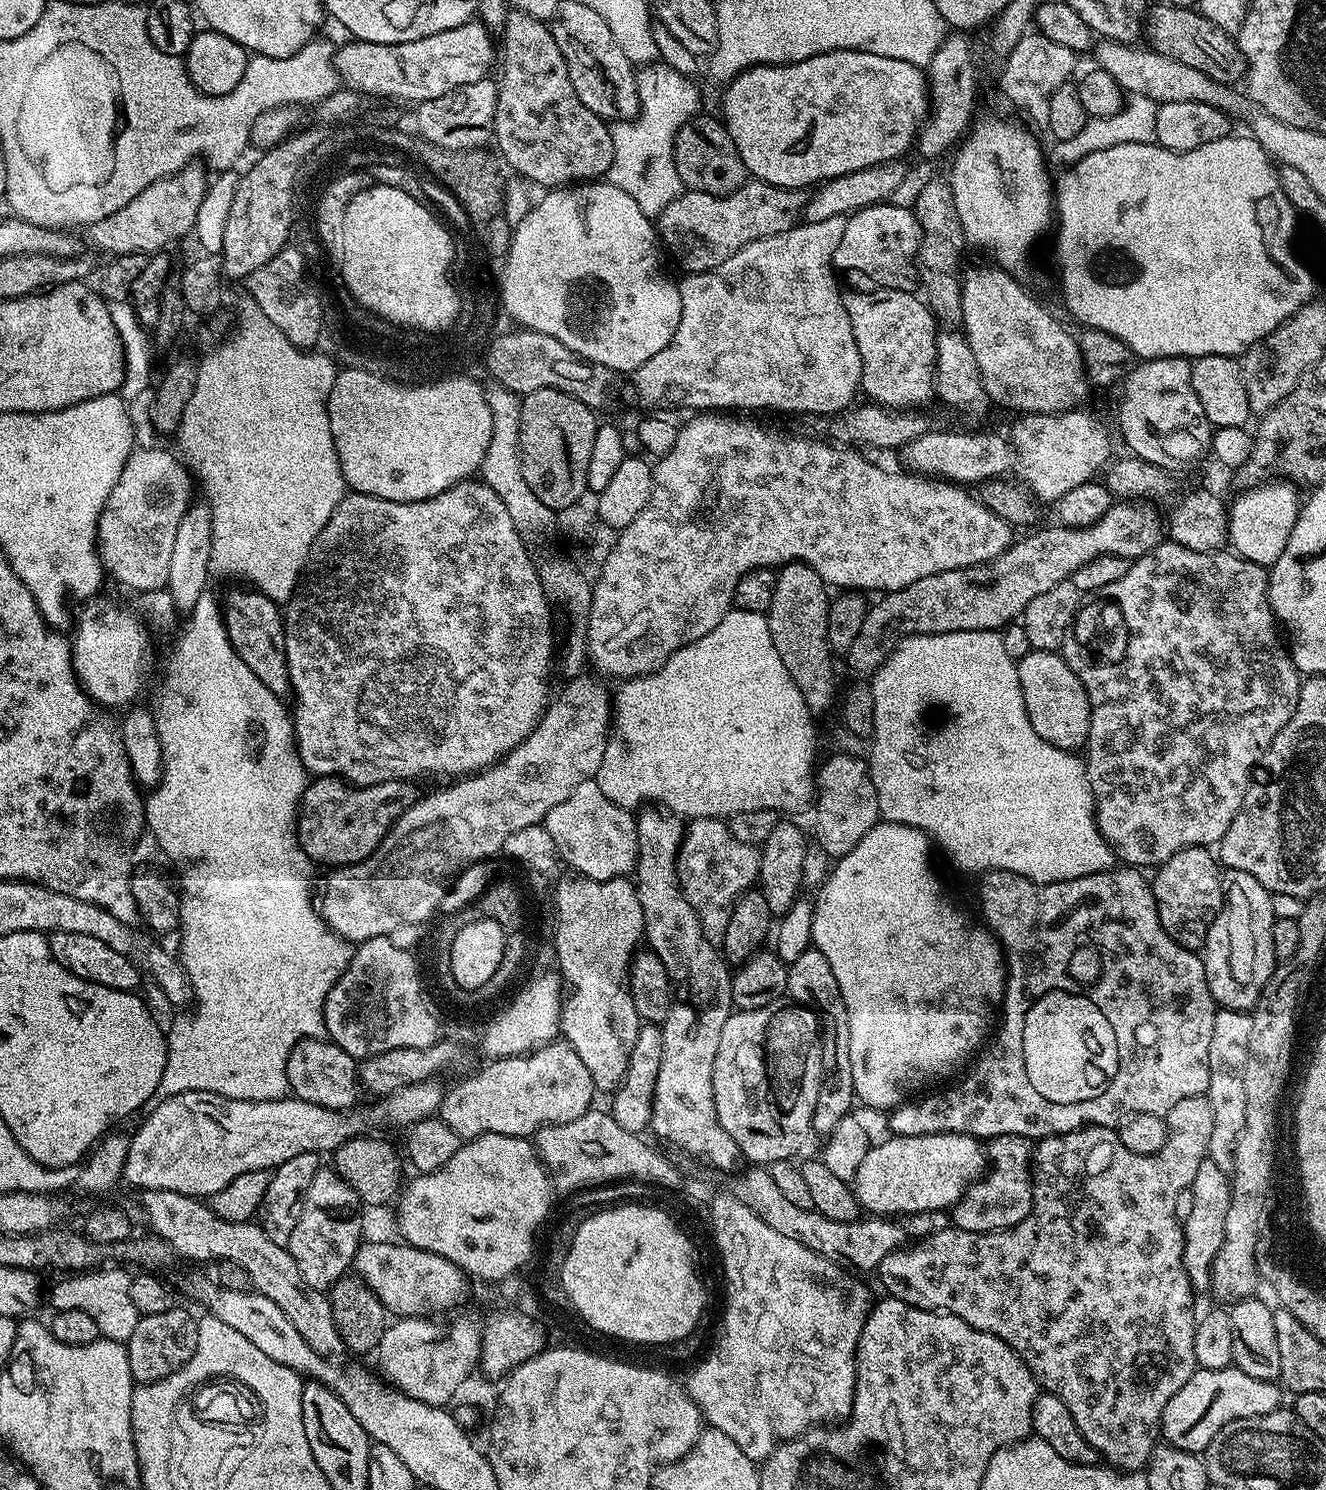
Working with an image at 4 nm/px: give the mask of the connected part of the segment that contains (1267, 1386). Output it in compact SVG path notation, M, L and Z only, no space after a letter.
M1234 1366L1222 1370L1197 1368L1190 1382L1166 1402L1160 1419L1160 1436L1163 1443L1178 1450L1203 1454L1222 1426L1230 1426L1230 1422L1238 1418L1254 1418L1277 1411L1281 1407L1280 1392L1279 1383L1250 1378L1250 1374L1242 1374L1242 1370Z

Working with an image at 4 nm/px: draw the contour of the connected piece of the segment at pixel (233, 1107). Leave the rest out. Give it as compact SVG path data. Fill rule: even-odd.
M427 1080L421 1084L414 1086L402 1086L402 1090L398 1090L394 1094L385 1096L375 1101L373 1108L368 1108L359 1116L356 1110L337 1110L334 1108L323 1108L322 1106L314 1106L314 1102L306 1102L305 1100L297 1100L295 1098L285 1098L282 1100L235 1100L234 1098L226 1098L219 1096L213 1092L187 1092L186 1094L174 1094L167 1096L166 1099L159 1101L155 1106L156 1109L145 1118L140 1124L140 1129L136 1133L131 1133L128 1142L128 1153L126 1154L126 1162L122 1173L123 1183L126 1185L133 1184L136 1190L170 1190L178 1194L186 1194L197 1198L210 1198L218 1190L222 1190L222 1186L230 1186L230 1182L234 1182L234 1178L238 1178L238 1174L250 1174L254 1170L262 1170L263 1172L274 1170L282 1162L290 1162L290 1158L294 1158L294 1154L306 1154L307 1152L315 1152L317 1154L335 1153L336 1149L342 1146L342 1142L353 1140L355 1136L361 1135L360 1120L364 1124L393 1124L401 1130L407 1129L413 1124L417 1124L419 1120L431 1117L433 1113L440 1107L440 1097L442 1088L436 1085L436 1082Z

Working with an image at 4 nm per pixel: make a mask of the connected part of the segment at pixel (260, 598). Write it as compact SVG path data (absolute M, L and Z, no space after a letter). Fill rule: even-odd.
M236 586L225 600L222 600L222 615L230 642L236 653L254 675L262 681L262 686L281 698L290 692L288 683L288 663L286 662L286 638L284 637L284 616L276 601L266 594L248 586Z

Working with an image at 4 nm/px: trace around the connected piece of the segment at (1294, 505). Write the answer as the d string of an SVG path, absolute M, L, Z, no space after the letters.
M1283 479L1261 484L1258 488L1250 488L1239 493L1233 504L1228 508L1228 539L1237 556L1255 564L1271 566L1278 562L1282 550L1286 550L1286 542L1290 538L1290 530L1294 530L1294 522L1302 507L1302 496L1299 496L1297 485Z

